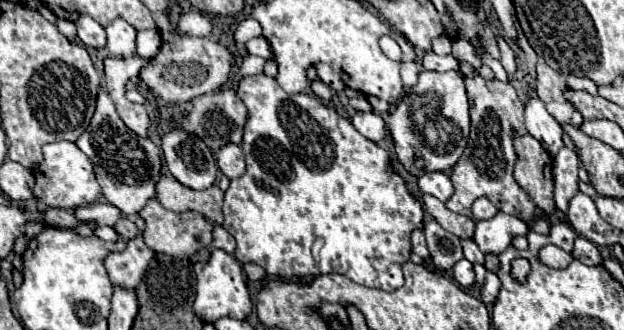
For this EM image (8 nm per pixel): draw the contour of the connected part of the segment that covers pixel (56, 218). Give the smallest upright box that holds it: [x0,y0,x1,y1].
[45,209,77,227]

